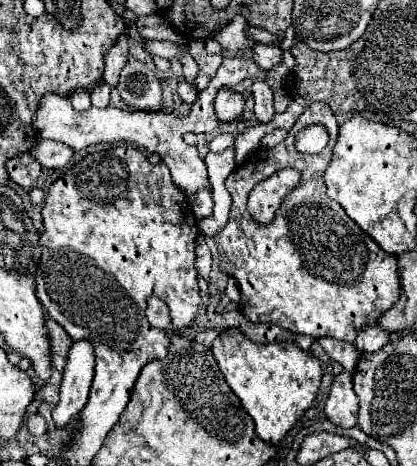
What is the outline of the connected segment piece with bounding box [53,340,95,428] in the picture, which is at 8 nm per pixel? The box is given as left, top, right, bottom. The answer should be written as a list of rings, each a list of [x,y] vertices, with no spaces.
[[[79,340],[71,346],[59,392],[61,400],[53,408],[53,422],[57,428],[67,428],[69,422],[87,404],[89,388],[93,382],[93,360],[95,354],[87,340]]]

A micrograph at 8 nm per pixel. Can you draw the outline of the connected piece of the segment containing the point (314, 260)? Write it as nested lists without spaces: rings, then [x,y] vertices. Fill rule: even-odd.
[[[314,102],[298,118],[297,124],[289,130],[287,138],[279,146],[257,150],[245,160],[245,164],[235,168],[225,180],[225,188],[231,192],[233,206],[227,226],[221,234],[217,234],[217,246],[221,252],[221,270],[225,260],[231,268],[229,274],[237,280],[241,290],[241,310],[251,322],[271,322],[295,334],[309,334],[313,338],[331,336],[337,340],[353,342],[363,328],[375,324],[377,318],[399,300],[399,276],[397,258],[383,252],[373,242],[373,238],[365,234],[325,192],[323,174],[331,162],[338,134],[339,126],[331,108],[324,102]],[[312,124],[323,124],[327,130],[331,130],[331,142],[321,154],[303,154],[295,148],[297,132]],[[279,168],[297,168],[301,172],[301,184],[285,198],[279,216],[271,224],[263,226],[255,222],[247,212],[247,196],[257,182],[269,178]]]

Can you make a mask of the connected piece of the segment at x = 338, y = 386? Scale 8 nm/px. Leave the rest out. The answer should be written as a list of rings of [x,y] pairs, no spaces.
[[[341,372],[339,376],[335,376],[329,398],[325,402],[327,418],[341,428],[353,428],[357,424],[359,398],[353,392],[351,378],[351,372]]]

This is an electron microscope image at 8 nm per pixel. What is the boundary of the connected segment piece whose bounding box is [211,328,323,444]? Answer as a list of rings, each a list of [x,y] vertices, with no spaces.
[[[227,328],[211,346],[223,378],[239,396],[245,412],[255,422],[255,432],[263,442],[279,444],[299,418],[311,408],[321,386],[321,362],[293,342],[255,344],[239,328]]]

